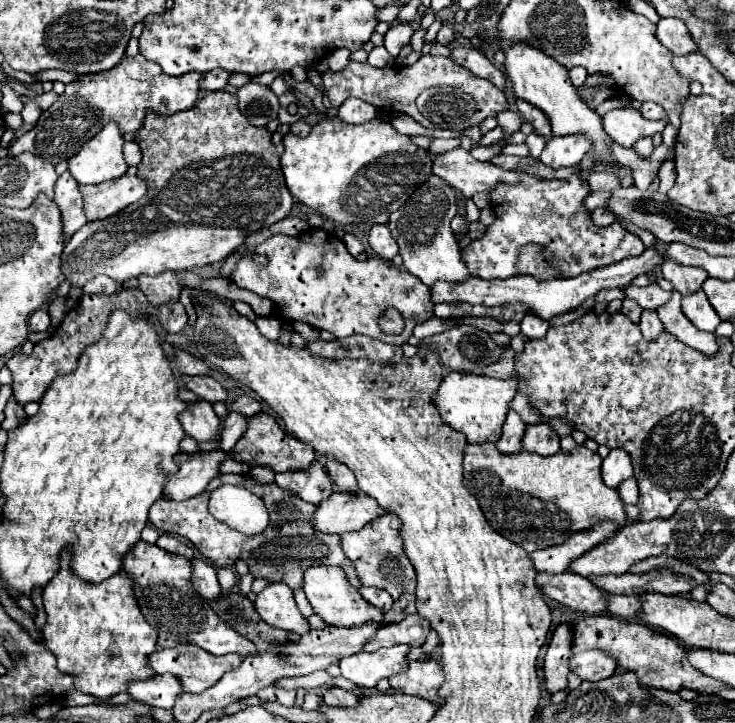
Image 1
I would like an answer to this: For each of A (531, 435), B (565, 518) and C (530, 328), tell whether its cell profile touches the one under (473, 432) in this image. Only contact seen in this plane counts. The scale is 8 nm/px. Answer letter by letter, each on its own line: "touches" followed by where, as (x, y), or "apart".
A: apart
B: touches (482, 442)
C: apart

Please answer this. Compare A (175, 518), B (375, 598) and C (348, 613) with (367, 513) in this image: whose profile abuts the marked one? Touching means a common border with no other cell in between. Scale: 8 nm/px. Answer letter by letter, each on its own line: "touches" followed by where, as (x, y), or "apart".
A: touches (316, 529)
B: apart
C: apart

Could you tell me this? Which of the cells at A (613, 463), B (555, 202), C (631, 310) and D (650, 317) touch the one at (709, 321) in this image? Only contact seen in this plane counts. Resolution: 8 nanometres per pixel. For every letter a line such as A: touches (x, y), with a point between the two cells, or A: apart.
A: apart
B: apart
C: apart
D: apart

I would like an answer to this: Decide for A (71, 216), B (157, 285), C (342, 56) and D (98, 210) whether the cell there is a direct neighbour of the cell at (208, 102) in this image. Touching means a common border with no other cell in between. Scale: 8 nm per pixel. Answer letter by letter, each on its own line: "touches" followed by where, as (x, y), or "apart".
A: touches (75, 232)
B: touches (159, 273)
C: apart
D: touches (128, 204)

